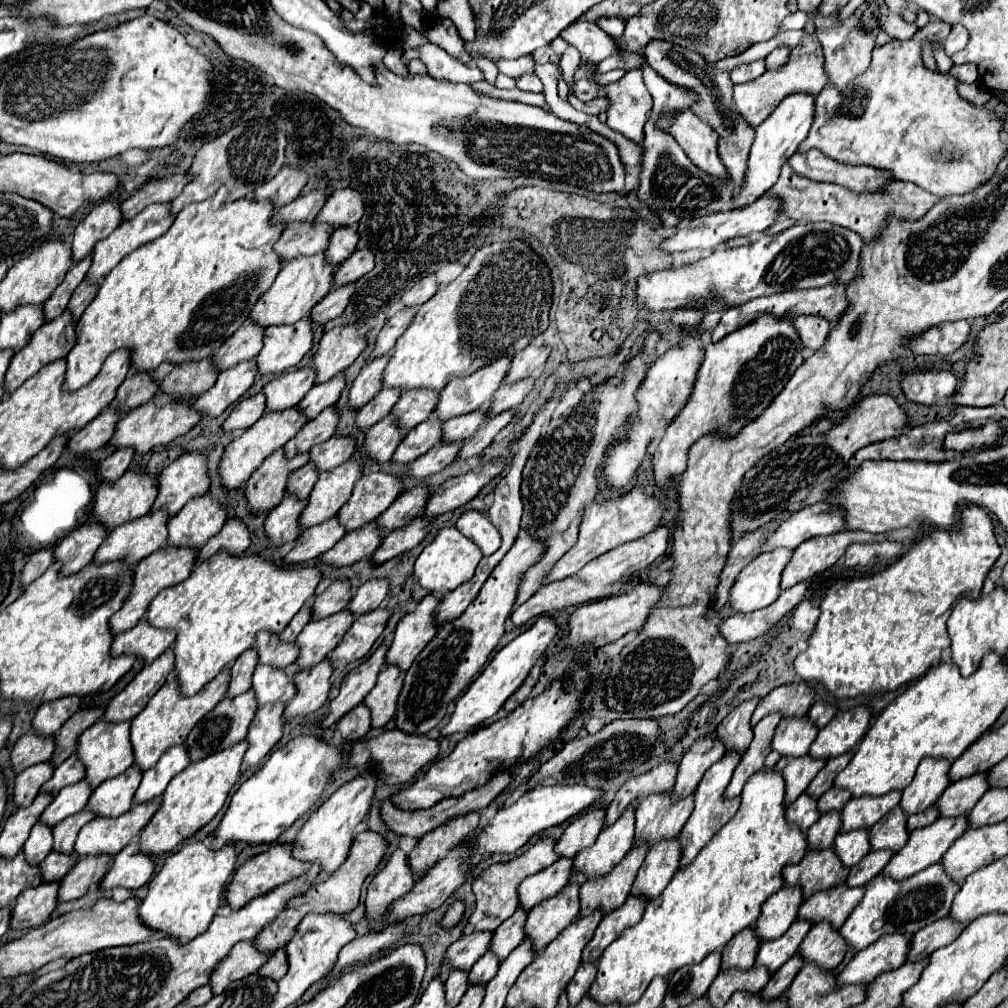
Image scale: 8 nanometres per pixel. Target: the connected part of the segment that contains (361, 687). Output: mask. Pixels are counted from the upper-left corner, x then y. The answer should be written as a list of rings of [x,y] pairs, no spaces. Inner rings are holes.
[[[381,643],[381,647],[377,647],[365,663],[361,663],[357,669],[353,669],[343,677],[341,691],[329,703],[329,715],[323,719],[323,727],[337,723],[347,711],[351,711],[357,703],[361,703],[367,697],[367,693],[377,683],[379,671],[385,667],[387,649],[389,649],[387,643]]]

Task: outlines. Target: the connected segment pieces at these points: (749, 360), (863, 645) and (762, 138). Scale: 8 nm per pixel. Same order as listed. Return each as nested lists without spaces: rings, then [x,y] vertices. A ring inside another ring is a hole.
[[[761,315],[759,319],[751,321],[747,327],[741,327],[729,335],[725,335],[717,343],[709,343],[705,347],[705,359],[697,371],[695,385],[689,397],[689,403],[681,407],[677,417],[667,427],[665,435],[661,437],[655,453],[653,453],[653,473],[659,487],[667,487],[675,475],[681,475],[687,467],[687,451],[691,445],[711,431],[723,431],[723,433],[735,433],[741,429],[749,419],[757,417],[769,403],[775,399],[775,395],[785,387],[793,371],[803,363],[803,345],[799,339],[799,333],[793,325],[793,319],[789,315]]]
[[[969,505],[961,511],[961,523],[957,529],[929,533],[929,537],[921,539],[907,555],[885,571],[873,577],[837,580],[821,601],[821,617],[809,637],[807,651],[795,659],[795,673],[805,683],[821,683],[837,699],[853,699],[859,695],[883,697],[885,693],[919,679],[941,661],[941,651],[951,645],[945,623],[955,603],[961,597],[973,601],[979,599],[983,581],[999,555],[1001,547],[997,545],[987,511]]]
[[[793,93],[793,95],[787,95],[777,105],[777,109],[755,129],[757,135],[755,135],[755,141],[751,145],[745,183],[743,183],[741,191],[733,197],[733,207],[745,207],[773,187],[773,183],[779,177],[781,165],[787,161],[787,157],[791,157],[797,151],[797,147],[809,135],[809,129],[813,125],[813,115],[815,115],[815,95]]]

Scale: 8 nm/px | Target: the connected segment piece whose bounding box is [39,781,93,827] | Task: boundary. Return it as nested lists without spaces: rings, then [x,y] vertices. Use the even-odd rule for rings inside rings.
[[[79,781],[79,783],[75,783],[75,785],[69,785],[69,787],[65,787],[65,789],[61,789],[61,791],[53,797],[51,805],[43,811],[43,815],[39,817],[39,821],[45,823],[45,825],[49,825],[49,827],[55,827],[55,825],[57,825],[59,821],[63,821],[65,817],[79,813],[79,811],[85,807],[91,791],[93,791],[93,789],[91,789],[85,781]]]

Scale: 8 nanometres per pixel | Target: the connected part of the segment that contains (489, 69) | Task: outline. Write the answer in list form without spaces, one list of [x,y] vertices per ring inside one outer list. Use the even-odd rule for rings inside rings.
[[[477,59],[477,65],[479,65],[479,69],[483,69],[483,73],[485,73],[485,79],[493,85],[495,83],[495,79],[497,79],[497,75],[499,75],[499,71],[497,71],[497,67],[489,61],[489,59]]]

